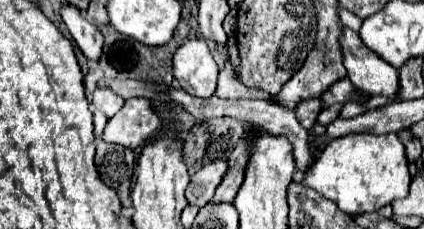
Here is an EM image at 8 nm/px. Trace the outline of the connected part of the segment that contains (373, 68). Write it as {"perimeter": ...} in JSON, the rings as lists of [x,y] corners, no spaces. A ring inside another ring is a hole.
{"perimeter":[[[344,28],[340,42],[350,82],[370,96],[380,94],[390,100],[398,100],[398,70],[368,50],[360,36],[350,28]]]}

